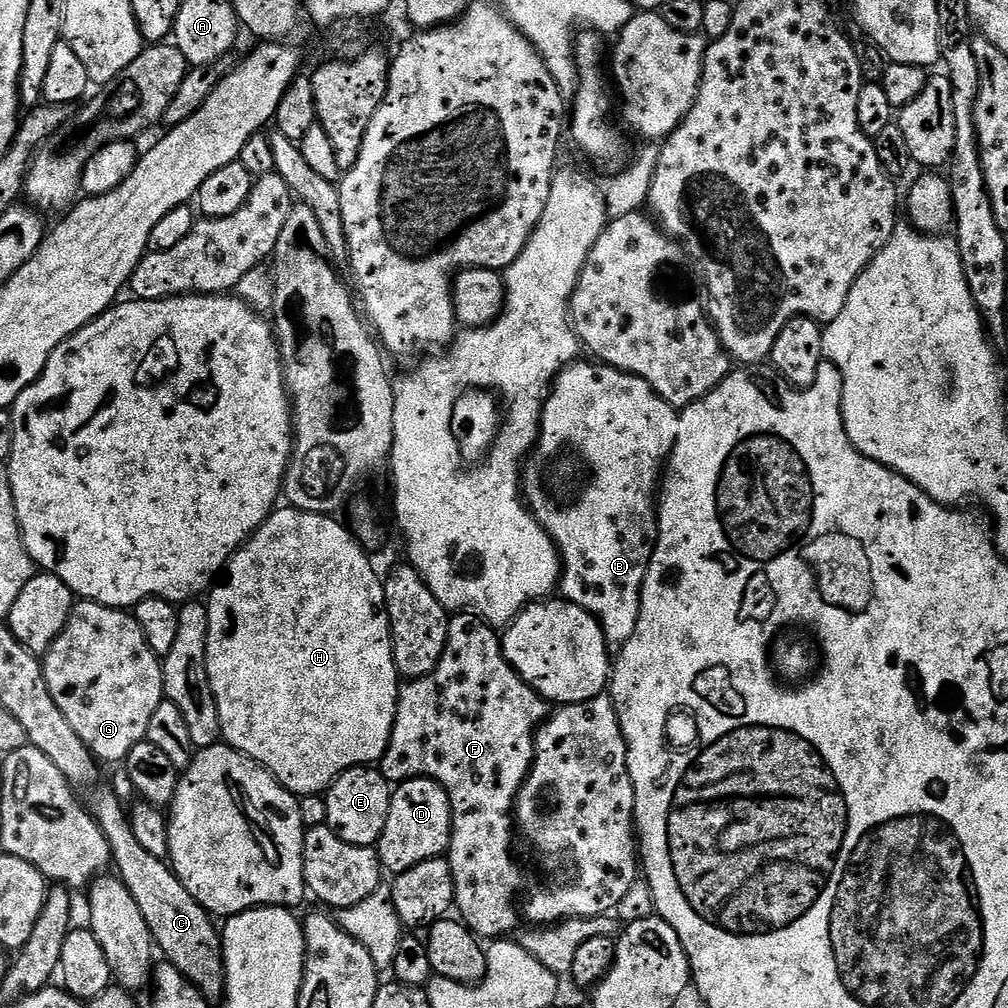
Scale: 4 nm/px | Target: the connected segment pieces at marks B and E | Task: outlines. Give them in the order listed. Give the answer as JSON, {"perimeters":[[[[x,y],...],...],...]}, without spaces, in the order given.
{"perimeters":[[[[599,362],[591,363],[577,363],[574,368],[576,376],[561,374],[551,385],[550,395],[544,401],[544,412],[540,416],[540,434],[536,438],[536,446],[522,465],[522,496],[527,503],[528,511],[544,527],[549,538],[556,543],[556,551],[560,554],[562,565],[558,588],[563,599],[576,603],[588,611],[600,623],[609,649],[616,650],[627,642],[630,634],[634,634],[634,626],[638,626],[640,591],[644,585],[648,563],[652,561],[652,552],[656,548],[658,535],[658,481],[678,438],[680,417],[677,409],[665,402],[641,376],[631,376],[629,372],[619,372],[617,368],[609,368]]],[[[361,766],[343,772],[326,792],[328,827],[334,830],[334,834],[338,834],[338,838],[342,838],[342,842],[350,842],[354,846],[367,848],[379,845],[382,830],[386,830],[386,818],[390,814],[393,791],[393,785],[375,767]]]]}

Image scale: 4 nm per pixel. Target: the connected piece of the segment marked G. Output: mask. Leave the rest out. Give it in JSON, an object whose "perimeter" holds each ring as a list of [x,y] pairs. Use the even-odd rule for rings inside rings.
{"perimeter":[[[93,600],[73,603],[62,634],[42,658],[42,667],[50,698],[100,762],[119,765],[138,742],[147,740],[150,718],[166,699],[161,657],[150,650],[135,615]]]}

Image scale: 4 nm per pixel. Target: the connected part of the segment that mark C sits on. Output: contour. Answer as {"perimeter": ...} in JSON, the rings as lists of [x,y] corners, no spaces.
{"perimeter":[[[104,792],[93,804],[90,804],[93,818],[98,822],[102,834],[106,834],[106,842],[112,851],[112,864],[115,875],[130,890],[130,898],[138,902],[138,910],[142,910],[142,918],[146,918],[146,926],[150,930],[155,947],[164,951],[163,959],[173,964],[182,975],[197,988],[209,1002],[220,1002],[224,998],[224,954],[222,951],[222,936],[212,923],[213,917],[194,899],[190,890],[182,886],[182,882],[164,860],[154,858],[154,854],[146,854],[142,845],[134,836],[131,819],[126,815],[126,808],[120,805],[120,800],[112,792]]]}

